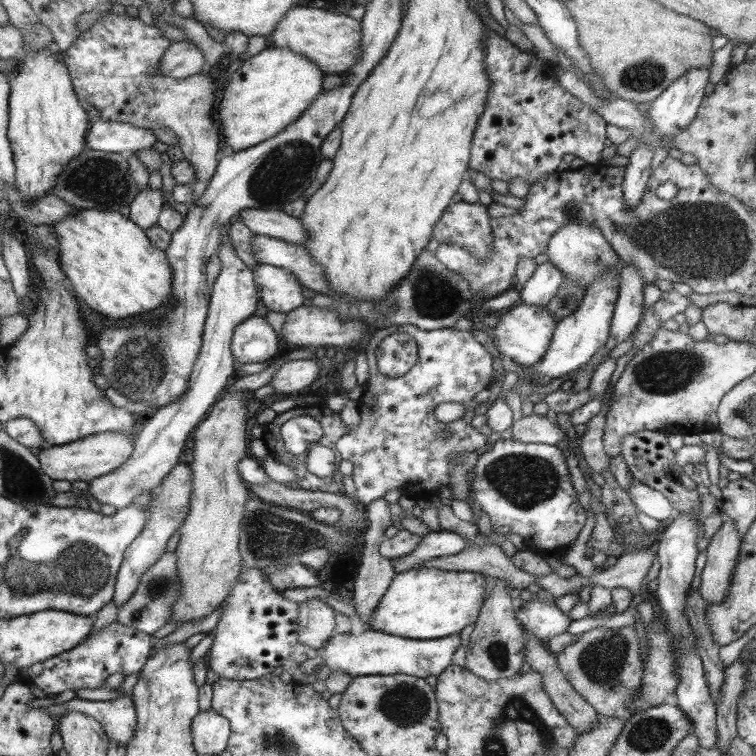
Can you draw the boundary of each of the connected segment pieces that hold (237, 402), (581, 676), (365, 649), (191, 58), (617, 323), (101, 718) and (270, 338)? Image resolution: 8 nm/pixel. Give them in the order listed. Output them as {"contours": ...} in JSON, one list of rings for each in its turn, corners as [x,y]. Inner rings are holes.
{"contours":[[[[240,391],[225,394],[221,400],[216,401],[197,425],[193,435],[193,458],[189,464],[193,473],[193,489],[189,503],[189,512],[180,524],[181,536],[177,543],[175,564],[177,564],[177,578],[181,584],[181,593],[171,605],[171,617],[168,622],[175,622],[181,626],[185,622],[201,620],[211,614],[215,608],[230,594],[231,587],[239,578],[243,570],[241,552],[238,550],[238,536],[240,534],[242,515],[245,511],[247,498],[247,483],[239,473],[239,461],[247,457],[247,440],[245,440],[245,414],[247,414],[247,400]]],[[[633,626],[613,629],[595,627],[581,633],[556,655],[557,666],[567,682],[598,715],[611,716],[615,708],[631,706],[635,700],[641,686],[643,663]]],[[[368,629],[356,636],[350,632],[334,633],[325,641],[321,652],[323,652],[323,664],[329,668],[330,672],[343,672],[351,677],[406,674],[423,679],[434,679],[450,666],[451,656],[459,648],[460,640],[458,635],[433,640],[411,640]],[[419,658],[429,660],[429,667],[421,668],[418,664]]],[[[187,41],[171,42],[158,64],[157,76],[169,78],[187,78],[200,73],[201,68],[205,66],[199,48]]],[[[623,265],[608,336],[616,343],[630,338],[642,319],[644,283],[638,269]]],[[[117,696],[107,701],[89,701],[73,697],[61,704],[42,706],[49,715],[61,716],[63,712],[81,712],[94,717],[102,725],[110,743],[126,746],[135,731],[136,714],[130,696]]],[[[263,317],[243,320],[232,335],[230,351],[235,361],[264,362],[278,354],[278,334]]]]}

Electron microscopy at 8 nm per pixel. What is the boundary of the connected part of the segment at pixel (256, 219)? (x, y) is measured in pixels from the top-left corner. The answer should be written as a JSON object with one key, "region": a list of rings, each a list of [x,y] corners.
{"region":[[[246,208],[239,211],[234,219],[241,222],[245,228],[249,228],[255,235],[277,237],[279,240],[302,247],[309,239],[307,230],[303,230],[301,226],[301,220],[287,216],[282,210]]]}

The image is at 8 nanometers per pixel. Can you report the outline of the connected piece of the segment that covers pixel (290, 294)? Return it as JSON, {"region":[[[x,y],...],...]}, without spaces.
{"region":[[[258,264],[252,272],[257,299],[263,301],[267,311],[285,315],[301,306],[303,296],[297,280],[286,269]]]}

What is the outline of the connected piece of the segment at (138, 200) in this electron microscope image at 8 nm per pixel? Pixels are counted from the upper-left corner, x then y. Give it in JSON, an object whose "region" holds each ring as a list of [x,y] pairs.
{"region":[[[149,186],[140,188],[128,204],[130,220],[144,230],[151,228],[155,226],[164,203],[161,190],[151,190]]]}

